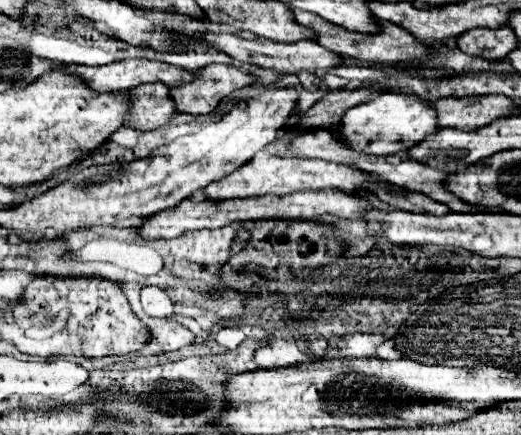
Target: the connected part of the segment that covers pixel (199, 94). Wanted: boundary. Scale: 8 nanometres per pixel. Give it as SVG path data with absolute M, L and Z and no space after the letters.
M211 63L193 73L195 79L191 83L171 89L171 99L175 99L179 113L209 115L225 95L255 83L255 77L241 73L233 65Z

